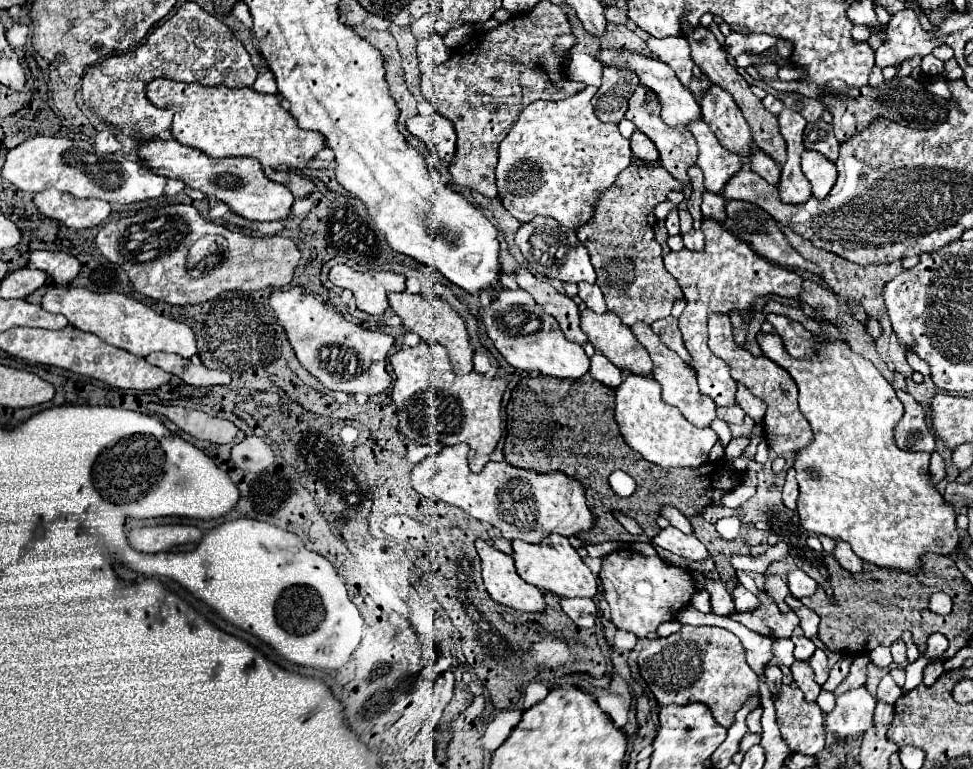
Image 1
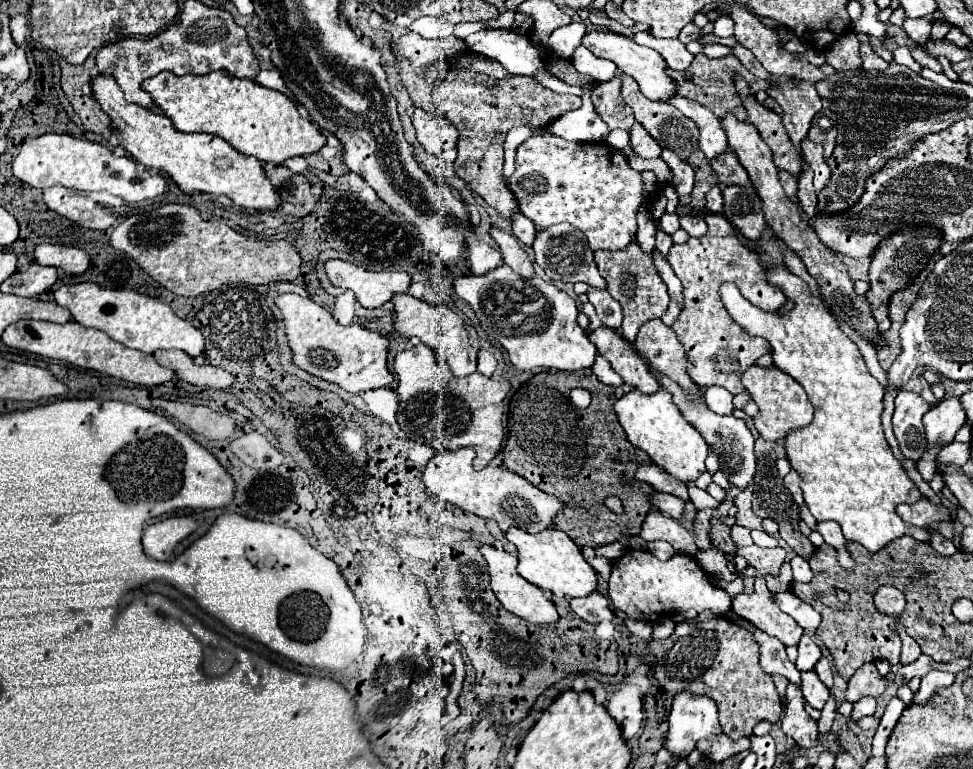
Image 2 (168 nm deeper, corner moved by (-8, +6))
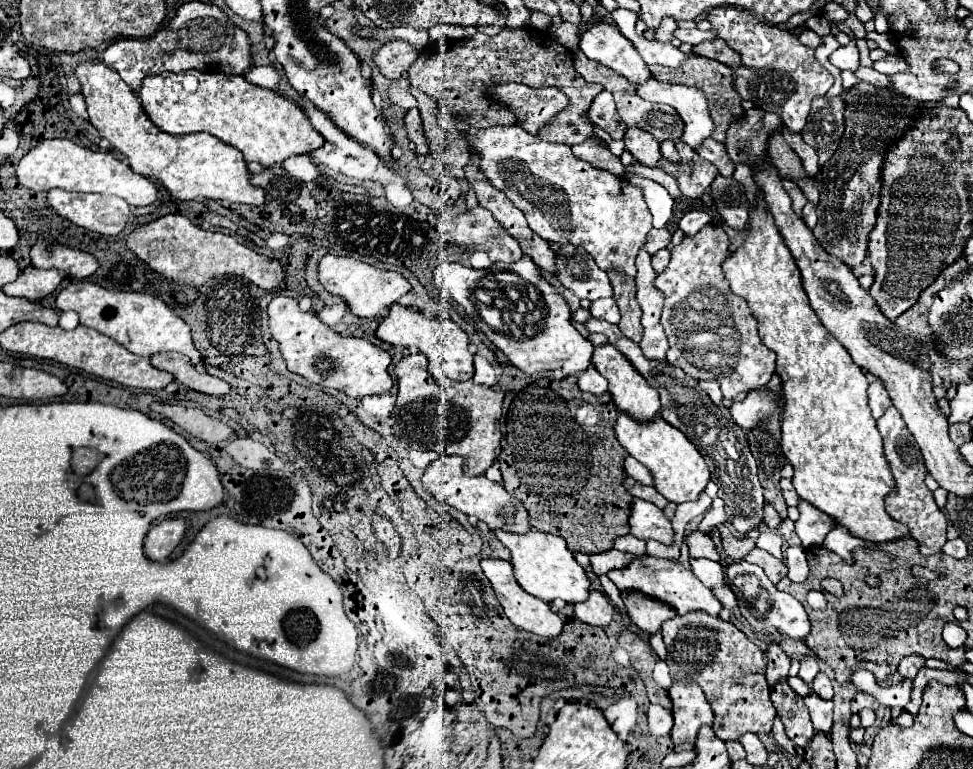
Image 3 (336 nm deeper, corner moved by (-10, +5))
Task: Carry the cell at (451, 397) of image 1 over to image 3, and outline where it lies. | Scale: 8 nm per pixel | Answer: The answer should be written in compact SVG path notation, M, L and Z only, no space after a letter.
M419 352L403 358L395 366L395 374L397 374L397 386L399 386L395 410L391 414L395 436L413 450L435 450L437 454L443 454L443 456L451 456L451 454L463 456L465 460L463 472L467 476L485 474L485 470L495 462L497 452L499 452L499 442L501 442L499 418L501 418L503 392L497 392L487 386L479 386L473 380L459 382L459 384L455 382L451 386L441 386L427 370L427 360Z

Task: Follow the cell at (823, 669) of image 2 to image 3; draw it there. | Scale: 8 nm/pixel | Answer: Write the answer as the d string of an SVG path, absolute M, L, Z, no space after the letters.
M819 674L813 682L813 692L823 698L823 700L831 700L833 698L833 684L825 674Z

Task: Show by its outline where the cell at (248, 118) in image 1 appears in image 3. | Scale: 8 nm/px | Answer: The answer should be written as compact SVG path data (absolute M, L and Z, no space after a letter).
M201 70L179 74L163 72L143 80L139 98L145 114L163 132L213 134L221 142L237 148L245 162L259 162L265 168L281 164L289 156L309 154L323 146L323 136L311 126L303 108L273 90L249 84L243 76Z

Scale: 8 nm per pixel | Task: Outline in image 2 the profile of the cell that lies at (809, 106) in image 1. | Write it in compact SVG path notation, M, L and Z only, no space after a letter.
M697 55L697 57L693 59L693 65L691 65L689 69L685 69L685 71L667 69L667 73L677 81L677 85L679 85L679 95L681 95L681 97L689 97L689 99L697 101L699 105L711 109L719 119L721 119L725 113L733 113L733 115L739 117L739 95L737 95L735 85L733 85L735 75L741 75L741 77L751 85L753 93L759 91L759 89L769 89L769 87L771 87L769 81L761 81L761 79L753 77L753 73L749 73L749 69L747 69L737 57L733 57L733 55L721 57L721 59L709 59L709 57L705 57L705 55Z

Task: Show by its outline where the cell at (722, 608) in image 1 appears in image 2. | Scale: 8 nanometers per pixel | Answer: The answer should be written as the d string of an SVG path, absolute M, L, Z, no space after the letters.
M711 547L711 549L707 549L707 551L699 551L699 553L695 555L695 559L697 559L697 563L699 563L711 577L715 577L717 581L729 583L729 581L733 581L733 579L737 577L735 573L731 573L731 571L727 569L727 559L725 559L725 555L723 555L719 549L715 549L715 547Z

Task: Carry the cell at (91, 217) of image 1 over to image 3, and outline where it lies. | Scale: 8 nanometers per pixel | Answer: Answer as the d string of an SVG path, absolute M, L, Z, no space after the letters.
M55 188L47 194L47 200L59 216L103 236L121 234L129 220L129 204L119 196L79 194Z

